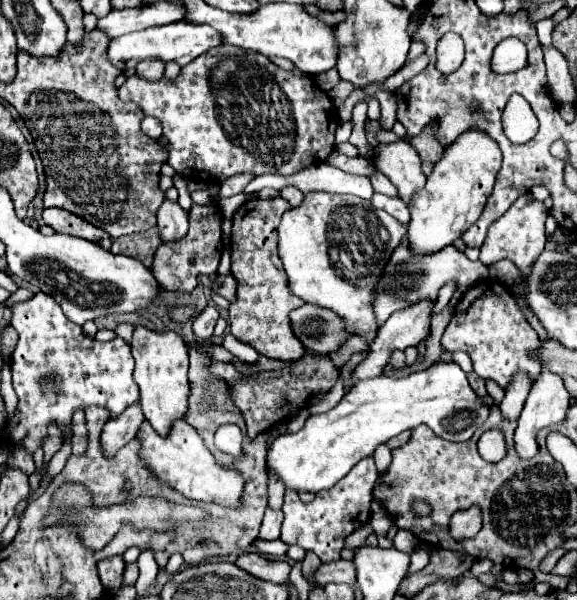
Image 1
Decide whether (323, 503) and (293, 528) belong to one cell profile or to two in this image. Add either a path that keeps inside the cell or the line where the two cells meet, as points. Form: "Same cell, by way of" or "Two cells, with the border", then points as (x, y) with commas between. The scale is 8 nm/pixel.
Same cell, by way of (301, 524)

